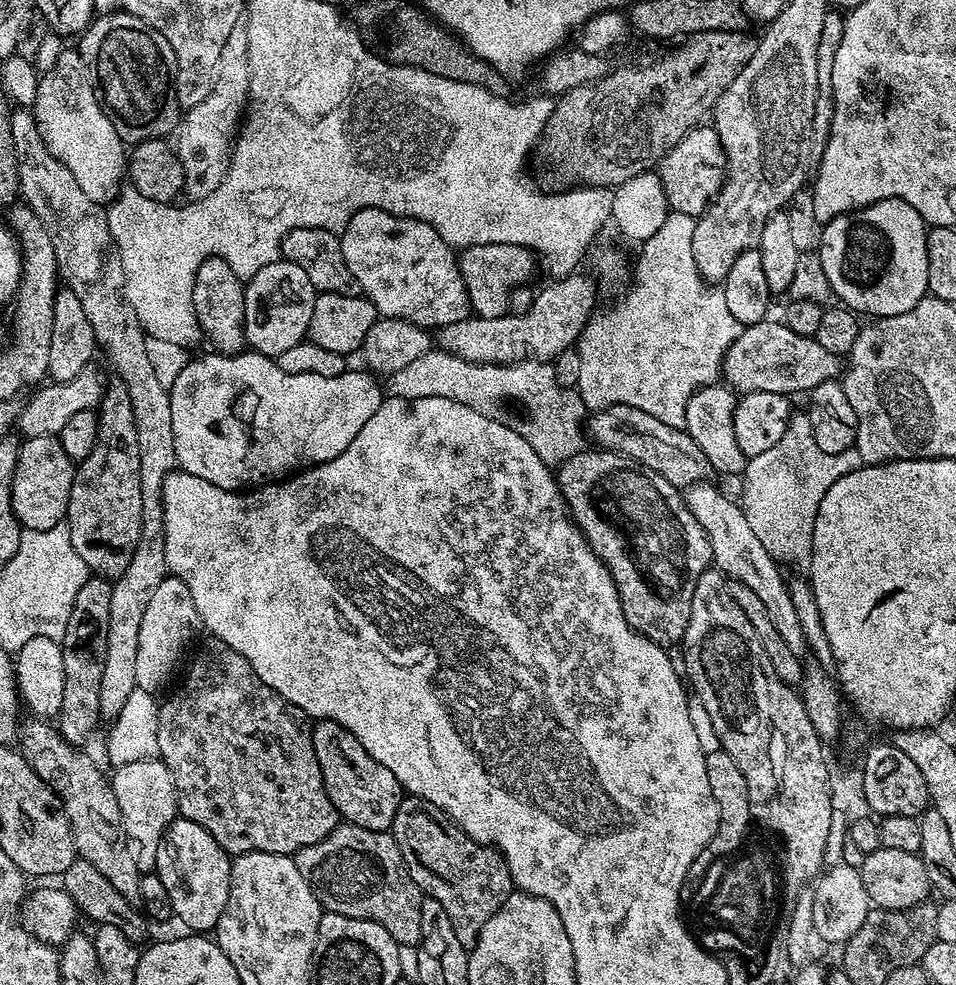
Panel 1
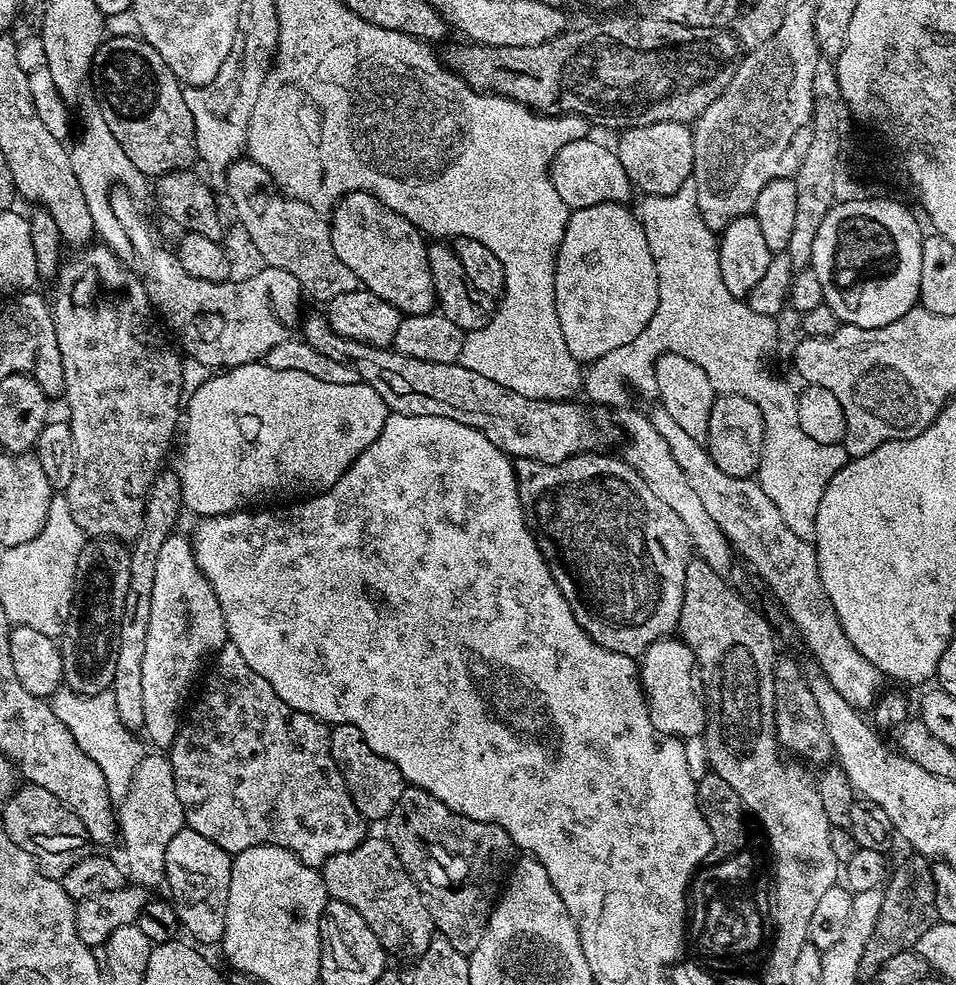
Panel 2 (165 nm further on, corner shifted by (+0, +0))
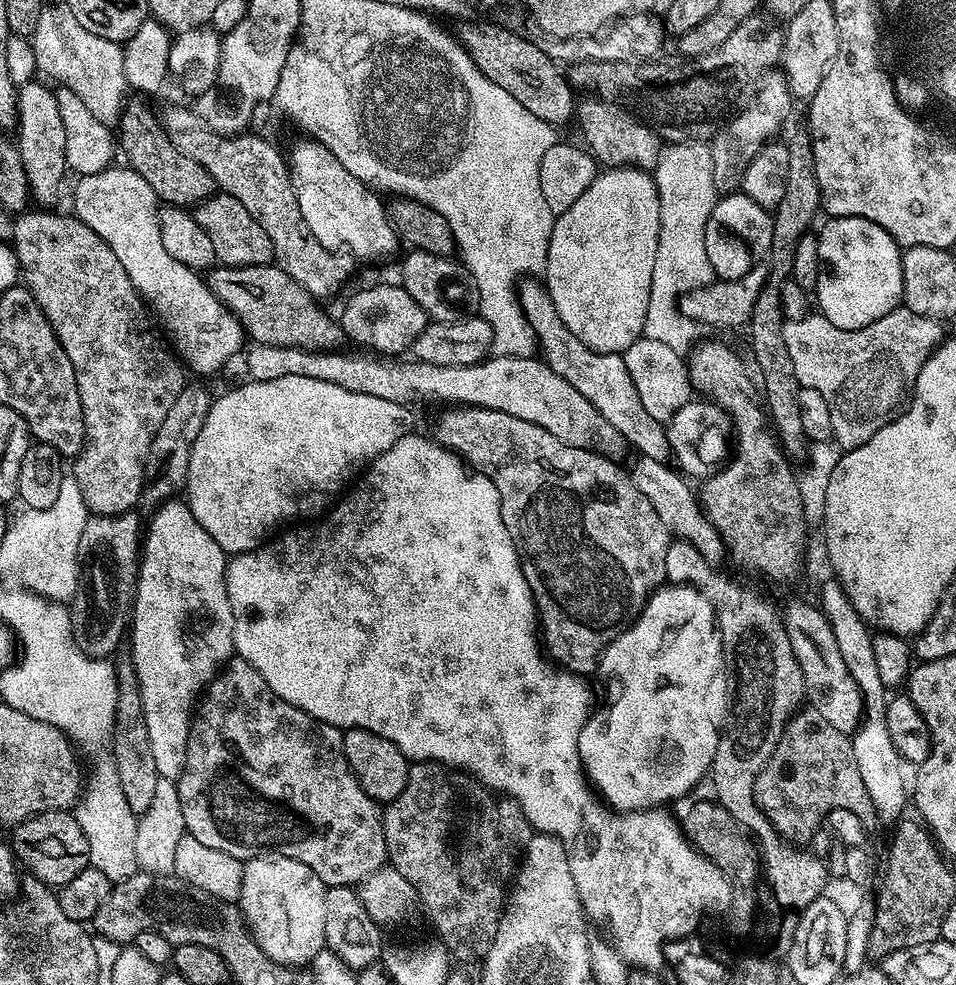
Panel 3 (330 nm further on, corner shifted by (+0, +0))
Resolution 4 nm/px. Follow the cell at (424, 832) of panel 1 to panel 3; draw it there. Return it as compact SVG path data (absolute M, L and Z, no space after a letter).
M416 762L409 767L406 786L402 790L402 794L398 794L398 798L387 801L383 813L384 837L386 838L388 860L390 861L391 867L396 868L398 874L402 874L402 878L406 878L406 882L410 882L410 886L416 891L419 903L422 905L422 908L428 911L428 916L432 919L432 924L436 927L437 934L441 936L437 937L439 937L444 947L448 949L449 953L455 959L457 956L460 960L483 961L484 956L494 942L494 934L500 925L500 915L504 912L506 893L509 891L510 881L514 876L514 858L519 857L523 853L525 846L528 845L529 838L534 835L534 829L529 824L526 814L522 814L518 802L507 798L497 798L492 789L481 784L475 776L454 768L449 768L447 764Z

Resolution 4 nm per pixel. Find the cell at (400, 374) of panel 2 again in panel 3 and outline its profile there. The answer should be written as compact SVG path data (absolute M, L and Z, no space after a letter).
M275 263L238 264L235 266L216 266L207 273L206 281L214 295L240 320L241 326L256 344L273 344L305 348L311 352L326 352L341 347L345 343L344 332L335 319L332 320L319 308L317 297L311 296L290 274L286 274Z

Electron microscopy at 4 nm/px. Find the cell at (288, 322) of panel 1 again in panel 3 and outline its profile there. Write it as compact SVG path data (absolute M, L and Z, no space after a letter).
M109 166L98 174L84 175L75 181L72 194L73 215L90 230L94 230L117 255L131 284L151 310L161 333L179 359L198 374L215 375L239 352L244 340L246 341L245 330L240 320L209 290L207 281L195 269L178 262L167 253L166 246L162 244L160 199L151 189L150 182L130 167L116 167Z

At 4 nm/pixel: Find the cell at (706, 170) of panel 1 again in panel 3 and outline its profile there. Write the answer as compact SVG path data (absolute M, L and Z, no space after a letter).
M599 99L599 104L583 104L578 108L578 120L580 116L580 132L584 135L583 143L597 161L604 166L631 166L645 170L655 169L656 160L660 157L662 140L659 135L647 124L641 122L631 111L622 107L619 103L611 104L611 99Z

